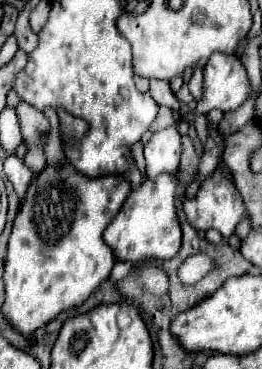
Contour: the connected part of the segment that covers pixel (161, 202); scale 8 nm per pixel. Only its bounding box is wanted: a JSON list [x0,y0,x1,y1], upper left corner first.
[103,174,181,262]

